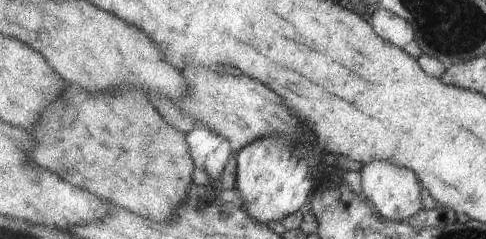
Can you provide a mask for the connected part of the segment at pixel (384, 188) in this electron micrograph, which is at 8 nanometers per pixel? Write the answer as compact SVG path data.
M377 160L362 166L360 170L363 195L370 199L385 218L407 222L408 218L423 210L421 204L421 182L411 168L401 168L389 160Z

